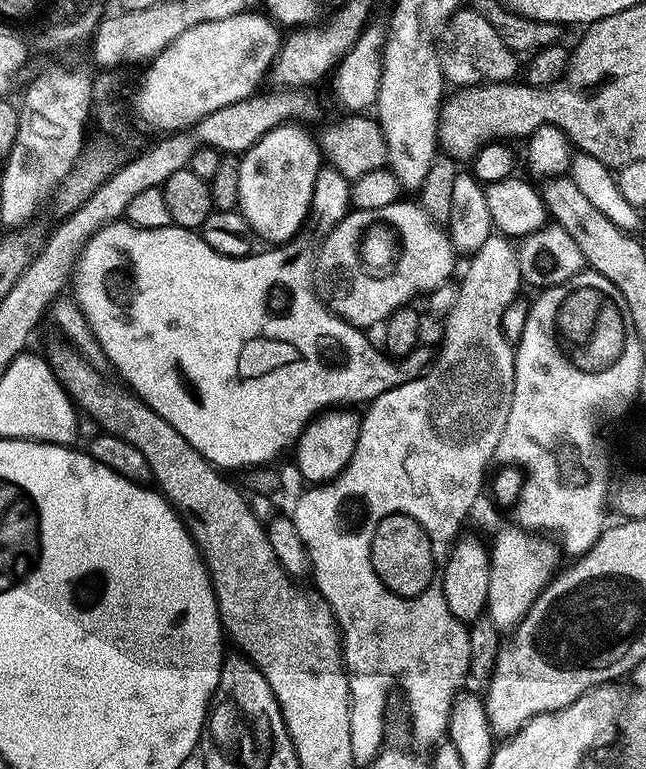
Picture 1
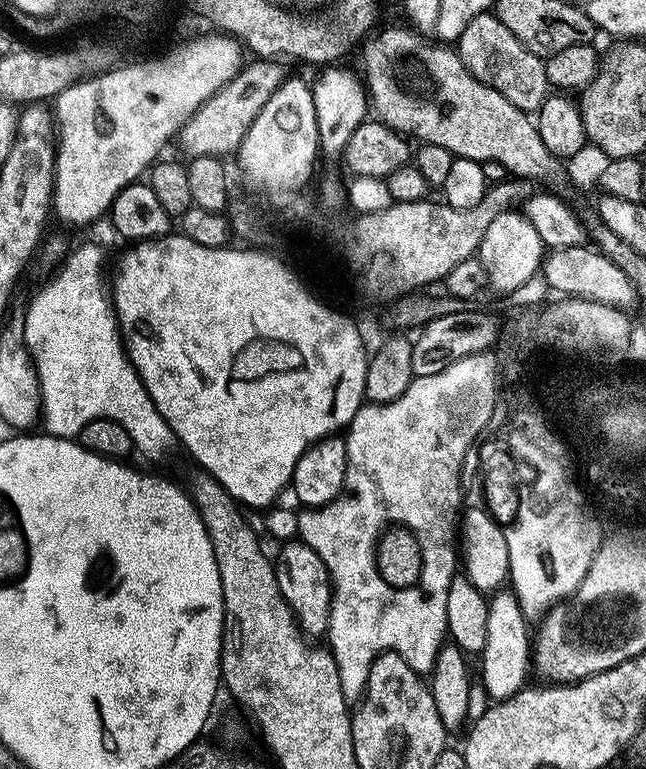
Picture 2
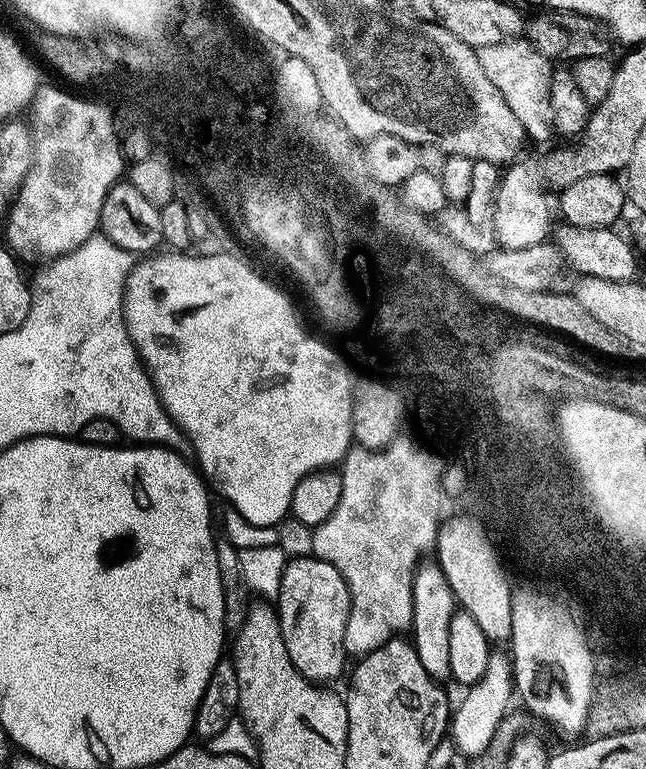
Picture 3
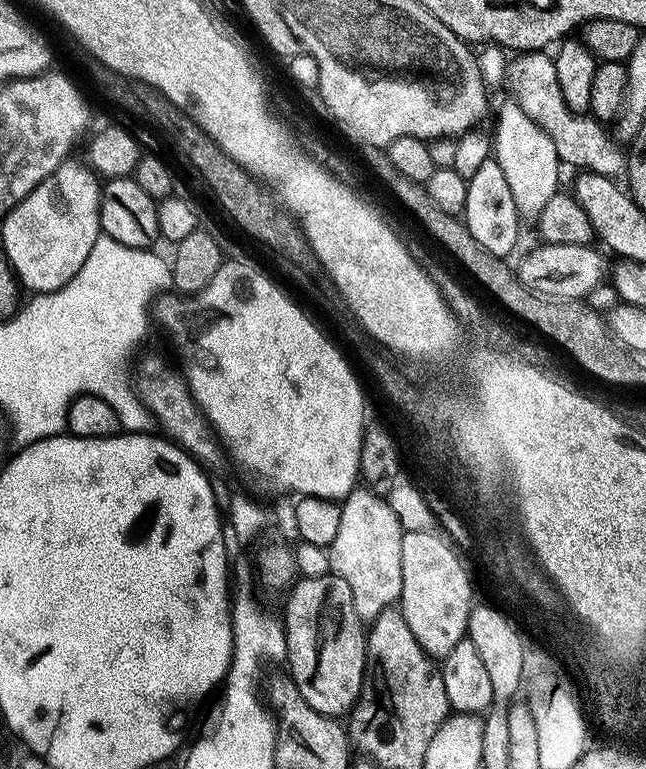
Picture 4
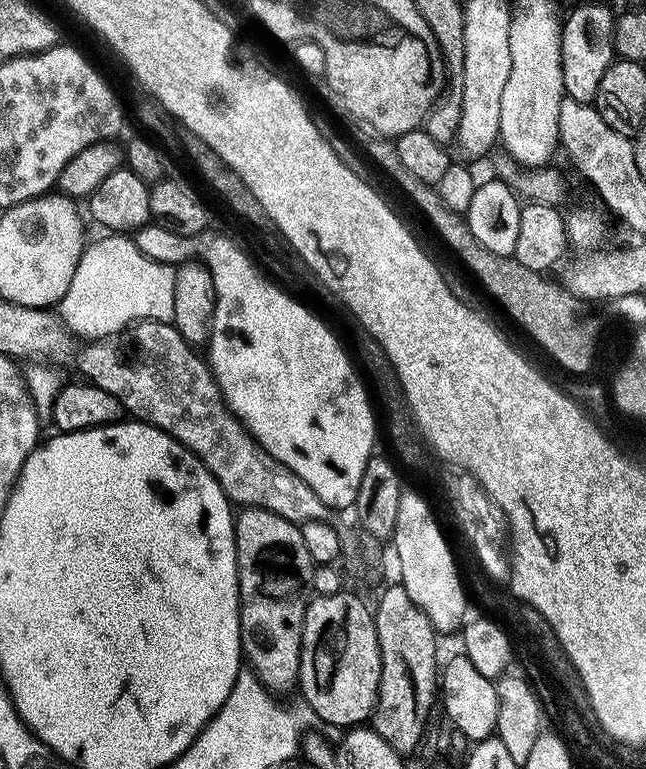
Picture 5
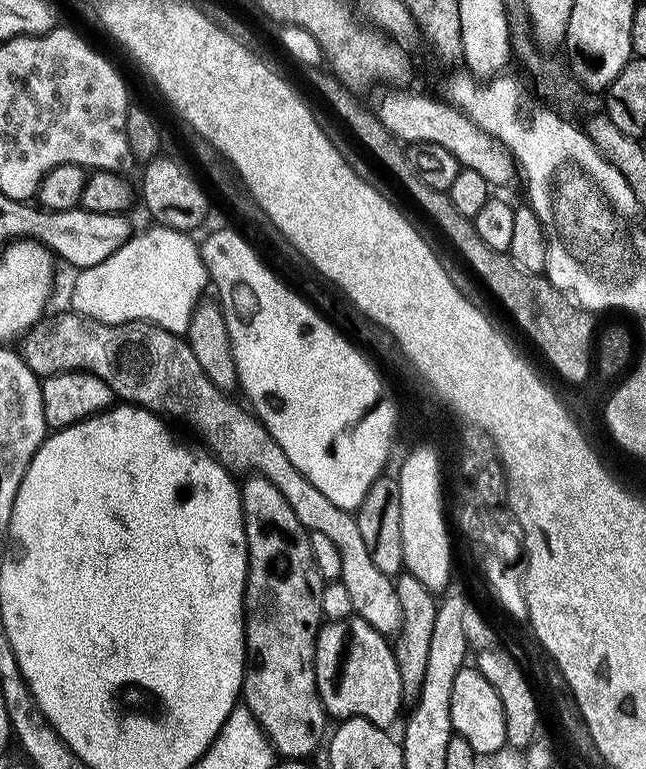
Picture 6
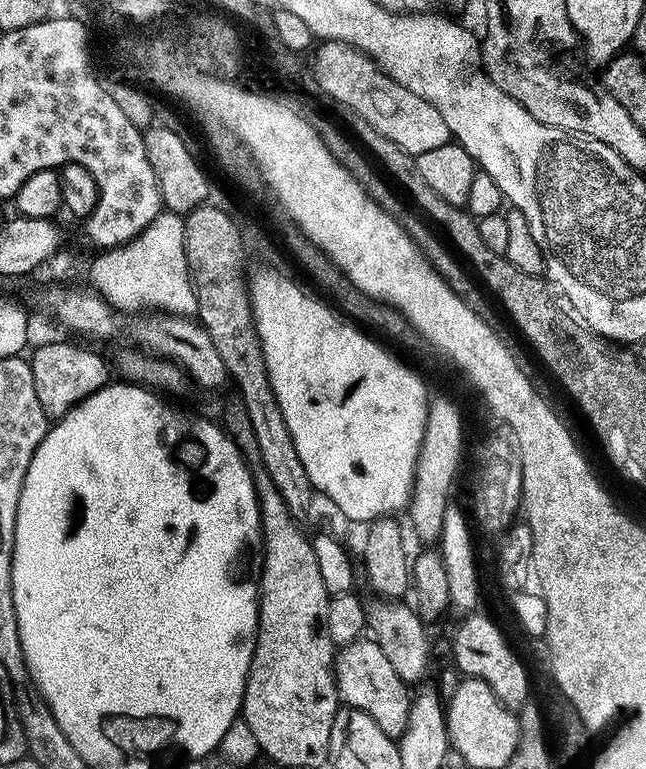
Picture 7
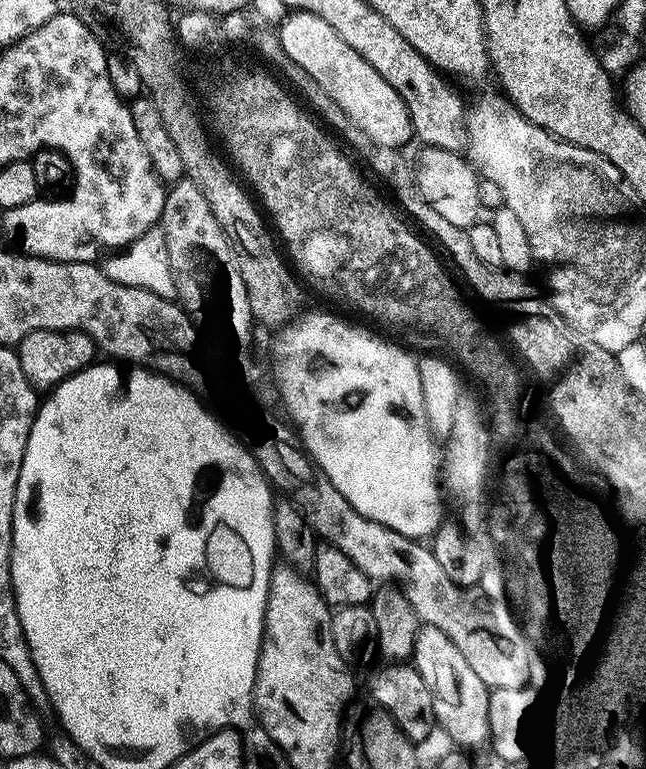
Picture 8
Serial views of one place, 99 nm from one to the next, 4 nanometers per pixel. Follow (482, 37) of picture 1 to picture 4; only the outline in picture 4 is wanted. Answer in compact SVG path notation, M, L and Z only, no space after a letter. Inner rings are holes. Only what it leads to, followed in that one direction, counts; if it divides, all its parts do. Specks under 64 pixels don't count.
M547 51L526 52L515 57L507 65L506 84L512 87L511 95L526 112L550 136L557 151L561 165L620 178L626 172L625 149L616 148L617 141L610 135L601 121L588 114L577 114L566 106L566 98L562 98L562 86L558 86L555 59Z

